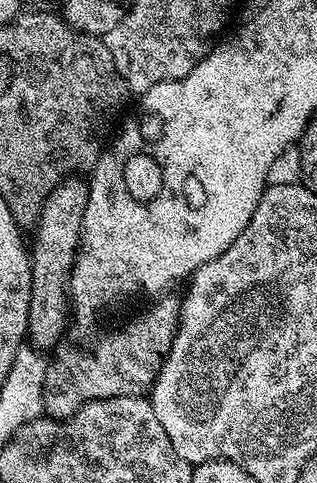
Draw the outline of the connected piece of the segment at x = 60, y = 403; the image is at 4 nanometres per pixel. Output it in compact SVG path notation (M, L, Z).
M164 294L153 299L149 303L152 305L141 316L134 317L125 328L102 337L89 352L84 348L57 347L56 357L47 361L44 415L65 420L91 400L147 393L176 336L182 300L179 295L172 295Z

